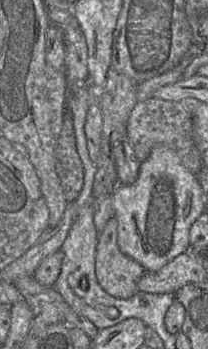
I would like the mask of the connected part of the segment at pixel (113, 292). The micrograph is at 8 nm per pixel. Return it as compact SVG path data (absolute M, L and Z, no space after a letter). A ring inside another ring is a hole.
M114 216L98 235L95 272L105 292L118 299L128 299L139 292L137 282L146 271L121 252L117 237L118 223Z

